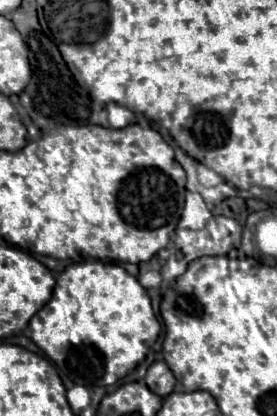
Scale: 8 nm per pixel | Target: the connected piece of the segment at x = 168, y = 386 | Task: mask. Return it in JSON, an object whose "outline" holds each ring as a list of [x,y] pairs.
{"outline":[[[156,361],[150,365],[148,373],[146,373],[146,385],[152,393],[164,397],[168,393],[174,391],[176,387],[176,377],[172,375],[170,367],[164,361]]]}

